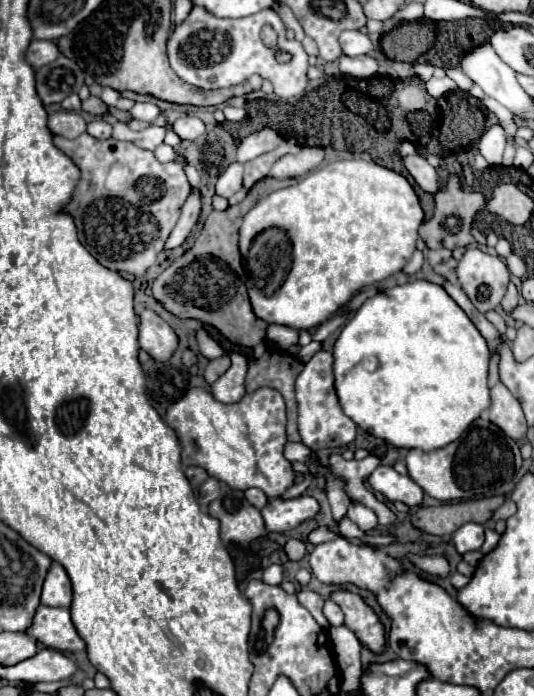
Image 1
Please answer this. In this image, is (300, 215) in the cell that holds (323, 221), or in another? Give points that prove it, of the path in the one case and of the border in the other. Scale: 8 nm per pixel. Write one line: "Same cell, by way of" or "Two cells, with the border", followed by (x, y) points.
Same cell, by way of (310, 230)

